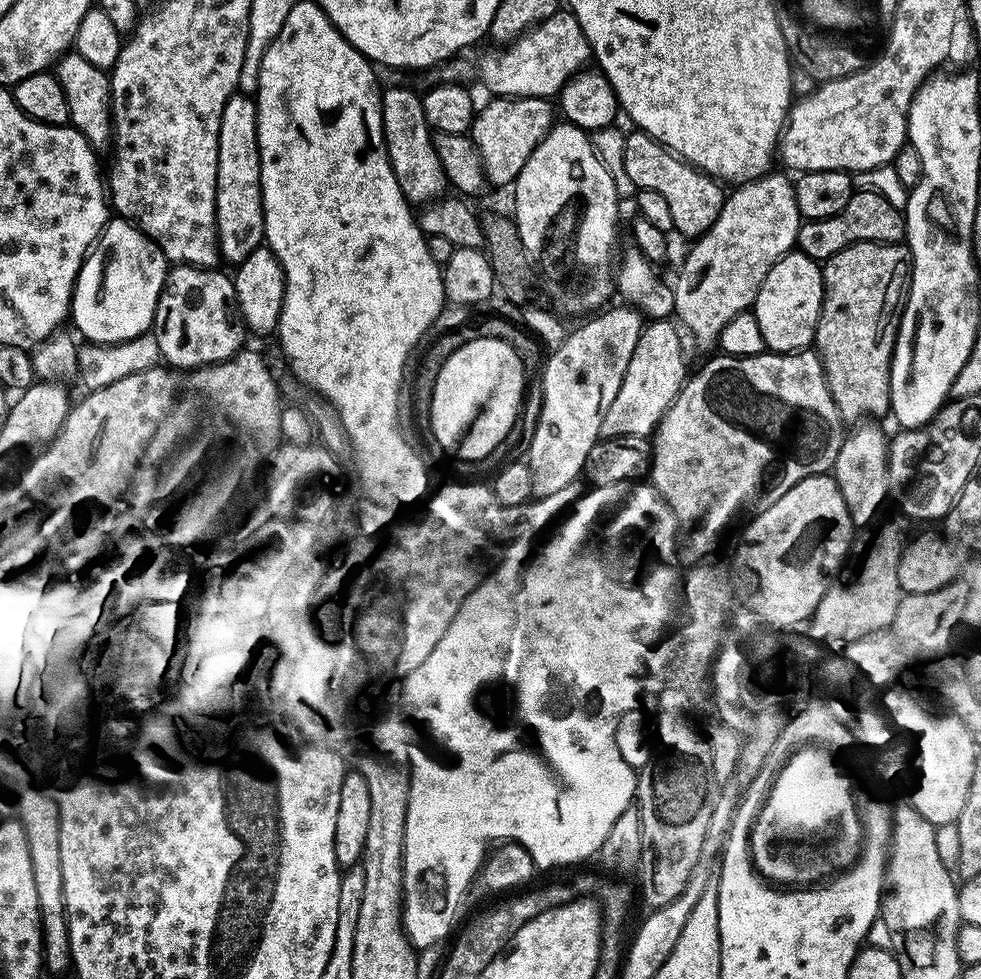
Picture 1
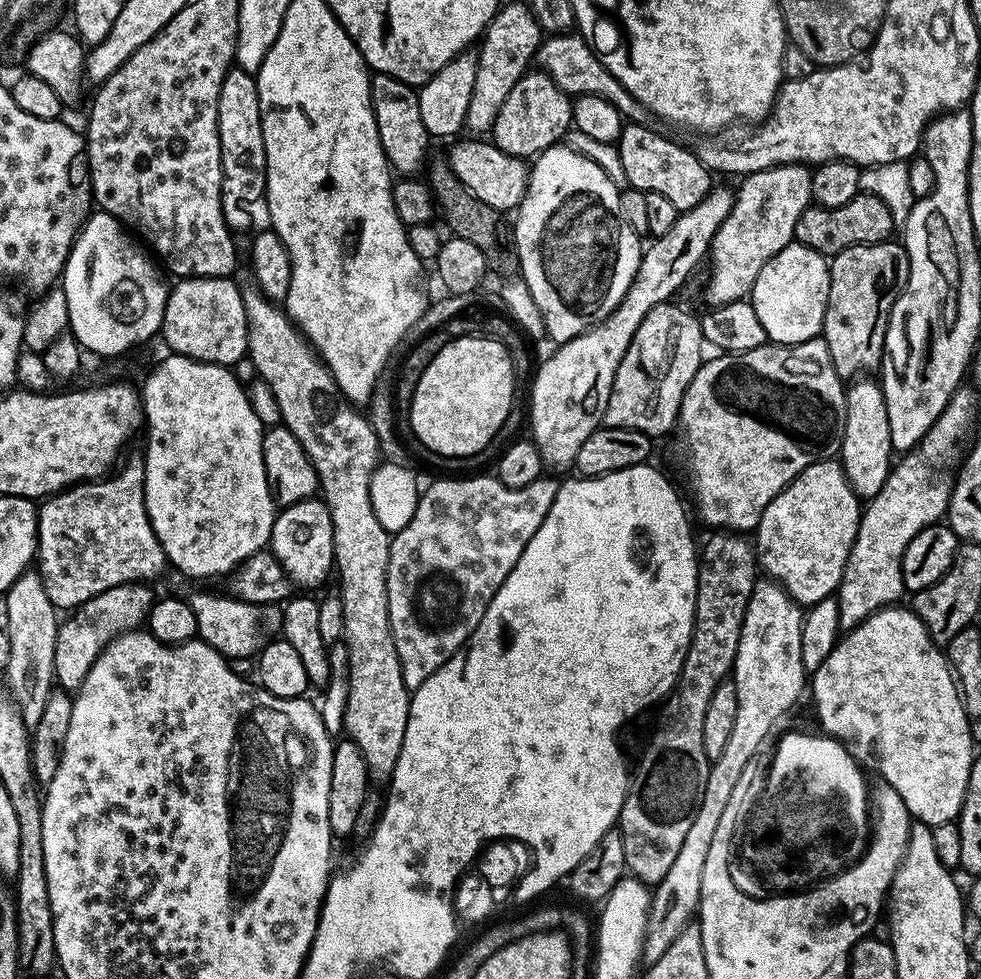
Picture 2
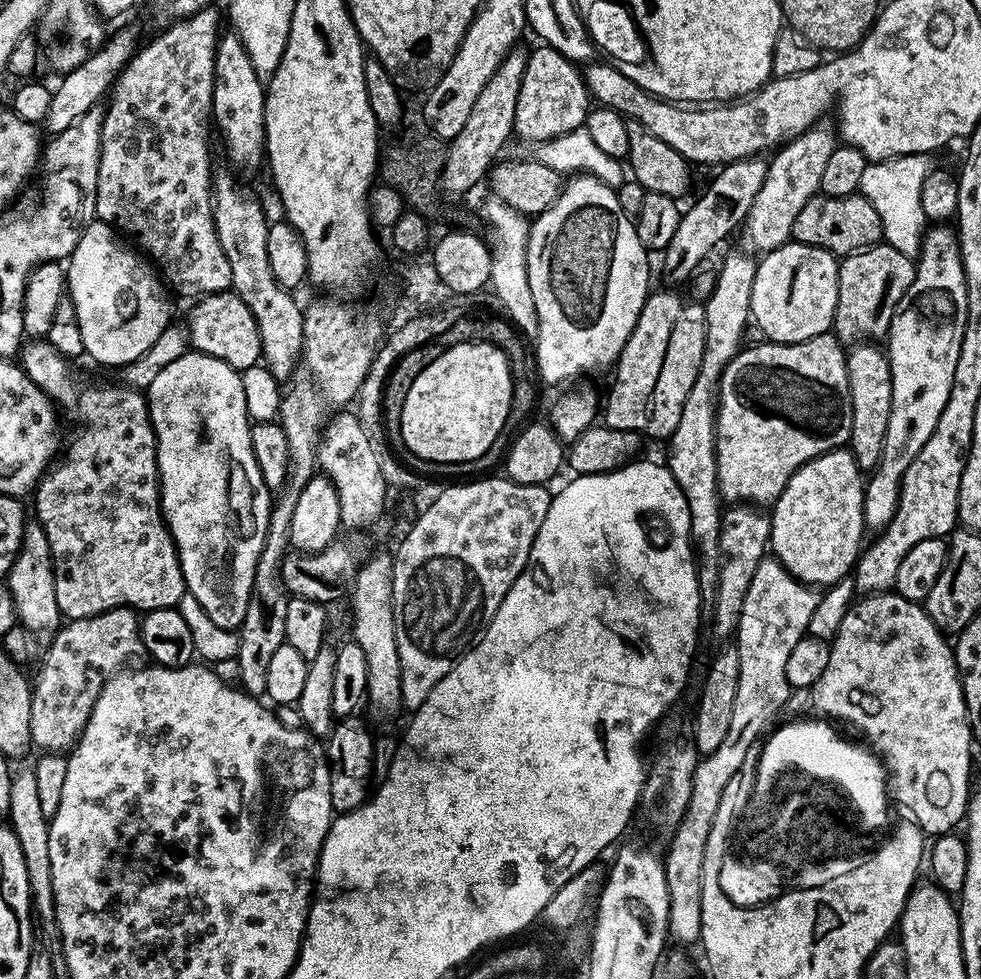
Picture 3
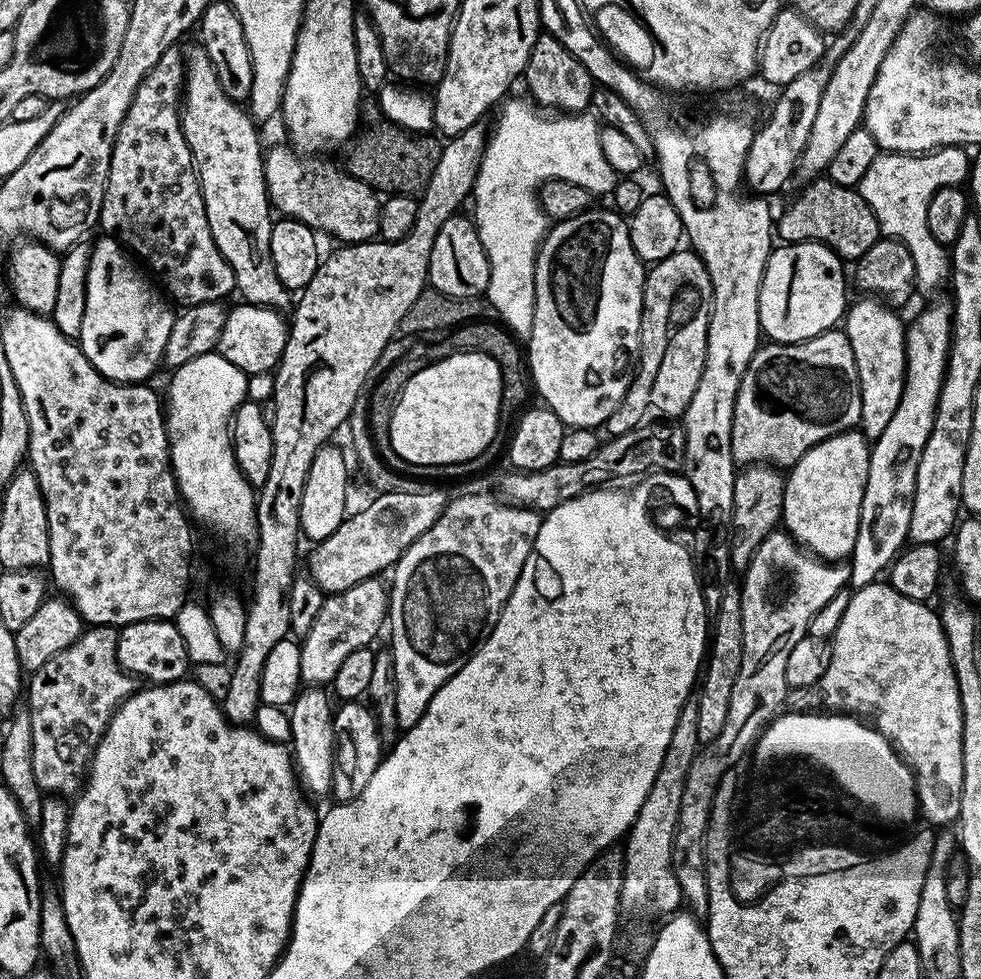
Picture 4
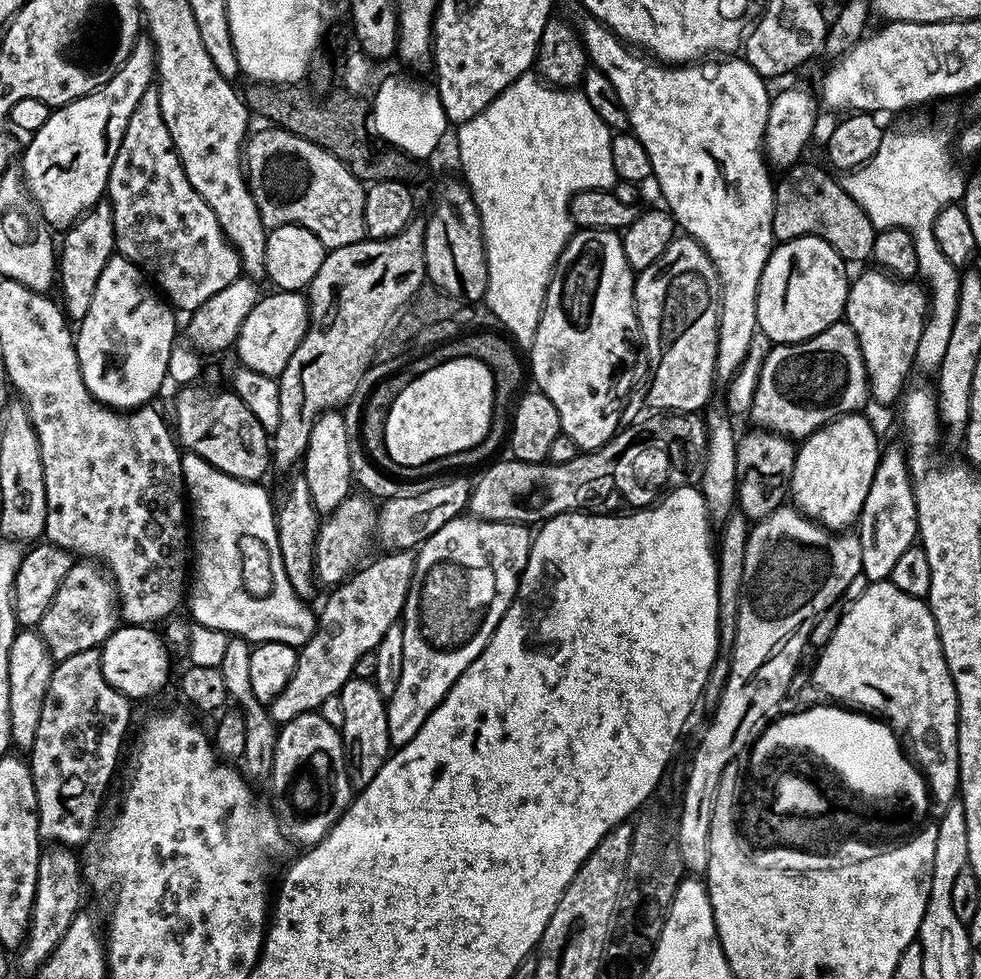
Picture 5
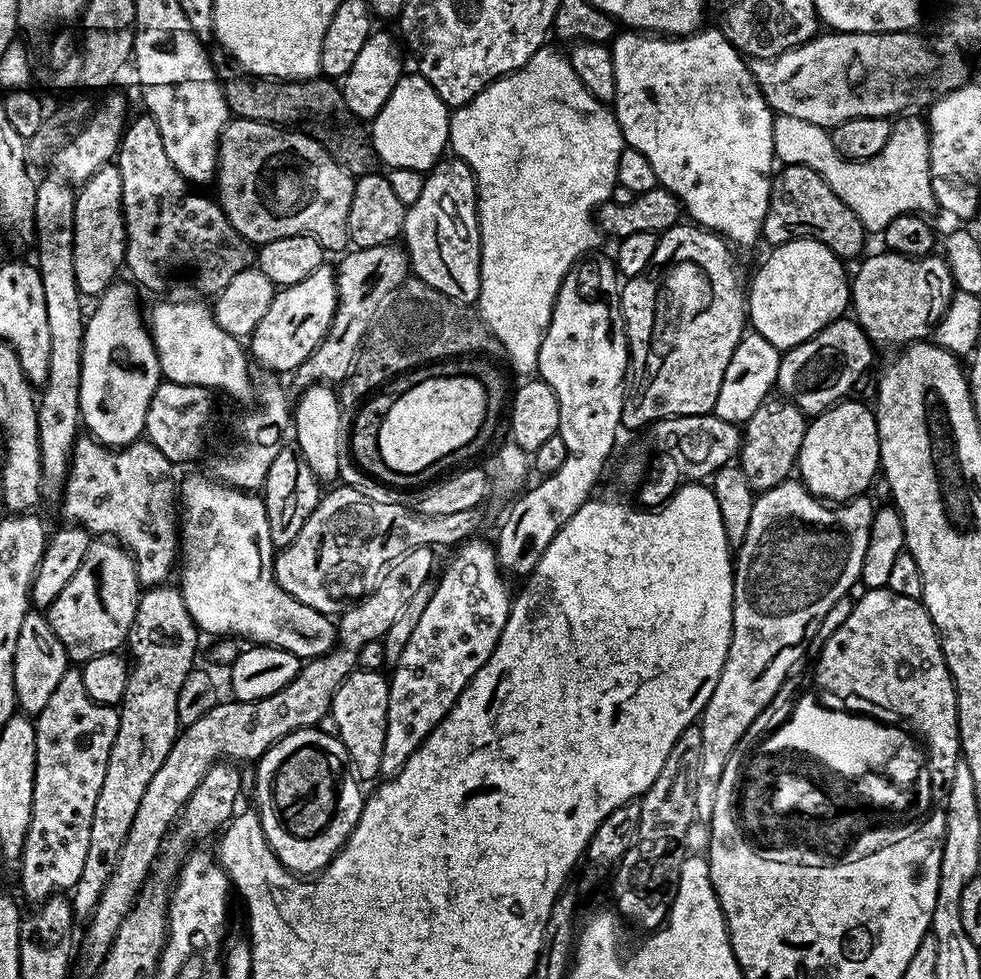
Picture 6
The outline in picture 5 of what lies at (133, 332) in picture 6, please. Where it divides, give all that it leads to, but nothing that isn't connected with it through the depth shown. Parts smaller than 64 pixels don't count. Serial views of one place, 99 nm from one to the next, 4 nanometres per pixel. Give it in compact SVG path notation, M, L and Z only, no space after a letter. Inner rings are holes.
M112 255L102 278L98 278L90 310L74 332L82 382L98 403L131 410L151 401L148 399L169 379L168 363L177 343L175 315L137 264L125 256Z

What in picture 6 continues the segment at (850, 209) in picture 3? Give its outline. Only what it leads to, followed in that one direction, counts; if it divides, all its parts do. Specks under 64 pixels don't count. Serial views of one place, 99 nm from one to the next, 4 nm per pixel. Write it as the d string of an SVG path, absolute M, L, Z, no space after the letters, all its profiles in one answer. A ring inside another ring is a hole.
M797 164L783 165L775 173L762 236L765 241L768 239L769 245L772 246L785 244L791 240L817 240L826 245L835 256L848 262L852 259L855 261L865 251L863 248L866 233L862 222L858 222L858 214L854 214L854 210L850 210L850 206L846 206L846 202L842 202L842 198L838 198L838 194L834 194L834 190L830 190L830 186L826 186L826 182L822 182L818 174L814 174L814 170Z

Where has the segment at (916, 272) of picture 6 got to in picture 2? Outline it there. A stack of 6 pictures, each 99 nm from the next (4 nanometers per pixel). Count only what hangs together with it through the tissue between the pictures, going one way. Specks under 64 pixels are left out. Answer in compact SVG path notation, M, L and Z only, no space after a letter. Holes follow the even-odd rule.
M855 379L851 383L852 389L851 386L847 389L844 437L838 453L838 463L844 469L848 485L860 498L875 498L880 493L894 463L892 427L888 425L888 402L881 385L870 380Z

